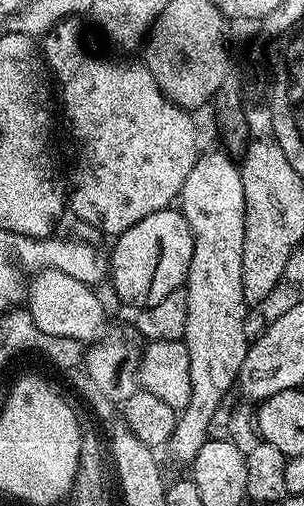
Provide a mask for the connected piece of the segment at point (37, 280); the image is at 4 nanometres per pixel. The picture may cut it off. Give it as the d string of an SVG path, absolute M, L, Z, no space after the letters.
M36 270L25 286L25 313L49 336L70 338L72 343L90 344L104 333L103 306L96 291L60 270Z

